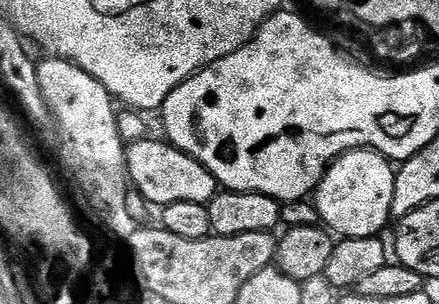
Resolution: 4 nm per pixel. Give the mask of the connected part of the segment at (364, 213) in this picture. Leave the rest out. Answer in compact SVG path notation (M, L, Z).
M351 149L337 157L324 170L324 177L314 194L314 204L321 222L340 239L383 234L388 221L393 220L396 174L393 162L374 149Z

